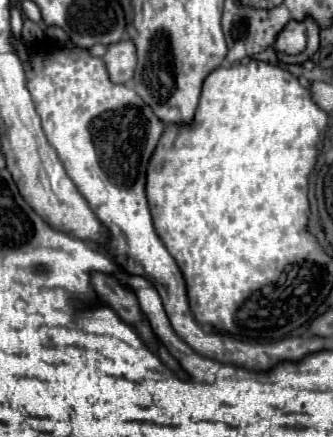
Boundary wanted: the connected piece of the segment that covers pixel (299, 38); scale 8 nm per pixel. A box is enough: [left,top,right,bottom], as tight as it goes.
[275,16,315,56]

